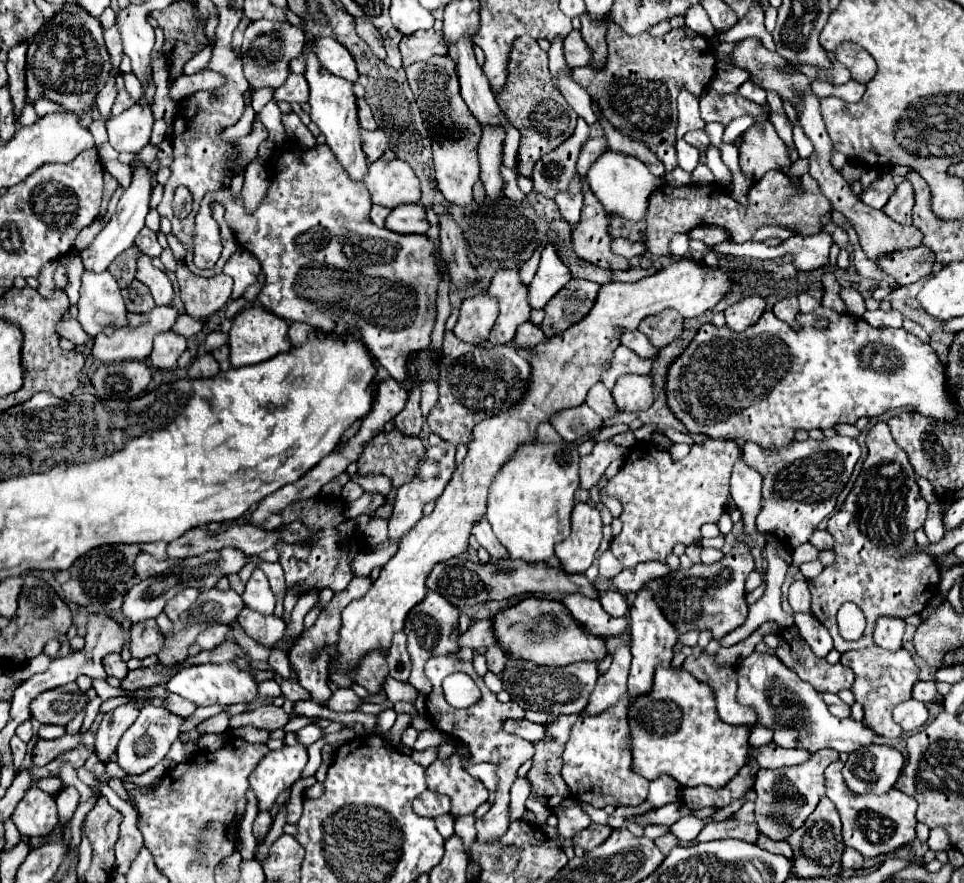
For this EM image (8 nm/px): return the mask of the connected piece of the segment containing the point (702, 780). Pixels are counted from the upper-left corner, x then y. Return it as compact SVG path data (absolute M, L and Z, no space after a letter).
M656 667L654 683L648 693L638 697L628 697L628 725L630 725L630 749L632 749L632 771L642 775L648 781L658 779L660 775L668 775L680 785L708 785L708 787L724 787L748 761L746 745L750 737L750 727L744 725L728 725L724 723L714 705L714 697L708 685L698 683L684 667Z

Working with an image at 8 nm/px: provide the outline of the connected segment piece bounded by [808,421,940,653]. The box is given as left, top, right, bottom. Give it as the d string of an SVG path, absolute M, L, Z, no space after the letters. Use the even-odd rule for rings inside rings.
M878 421L870 429L866 437L866 445L868 445L868 457L862 465L862 473L858 475L842 507L828 521L828 531L834 535L834 541L836 541L834 545L836 561L824 567L824 571L816 579L808 581L808 587L812 593L812 613L830 631L834 639L834 649L840 653L846 653L850 649L870 647L874 643L872 641L874 621L880 615L908 617L908 615L922 613L926 605L932 601L932 597L938 595L938 583L940 583L940 565L936 563L934 557L920 553L918 543L914 539L916 529L922 529L928 517L928 503L920 495L916 473L908 461L908 455L904 453L904 449L900 449L894 443L894 439L890 437L890 429L884 421ZM846 601L856 603L866 615L866 631L858 641L844 641L836 627L836 611Z

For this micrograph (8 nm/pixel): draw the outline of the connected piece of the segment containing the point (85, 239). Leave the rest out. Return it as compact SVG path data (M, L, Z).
M96 219L92 225L88 225L86 229L82 229L82 231L78 233L74 247L78 247L78 251L86 249L102 229L104 229L104 221L102 221L102 219Z

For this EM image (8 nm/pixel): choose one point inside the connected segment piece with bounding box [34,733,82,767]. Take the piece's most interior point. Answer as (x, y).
(46, 751)

